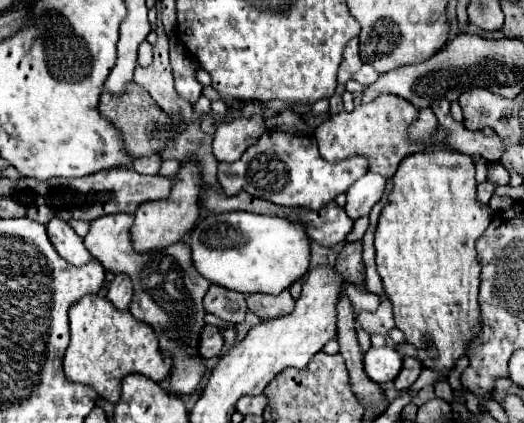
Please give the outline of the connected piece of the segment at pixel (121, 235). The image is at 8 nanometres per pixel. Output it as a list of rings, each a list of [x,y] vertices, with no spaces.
[[[114,213],[102,215],[90,221],[90,231],[84,237],[86,249],[104,265],[104,269],[118,269],[132,279],[134,297],[130,303],[130,313],[150,325],[158,337],[160,351],[172,357],[172,369],[168,377],[170,391],[190,391],[184,387],[198,387],[204,371],[206,359],[200,355],[200,333],[204,329],[206,311],[202,307],[202,299],[210,287],[210,281],[198,275],[192,265],[190,245],[180,241],[166,249],[154,249],[146,253],[132,251],[130,243],[130,225],[134,215]]]

